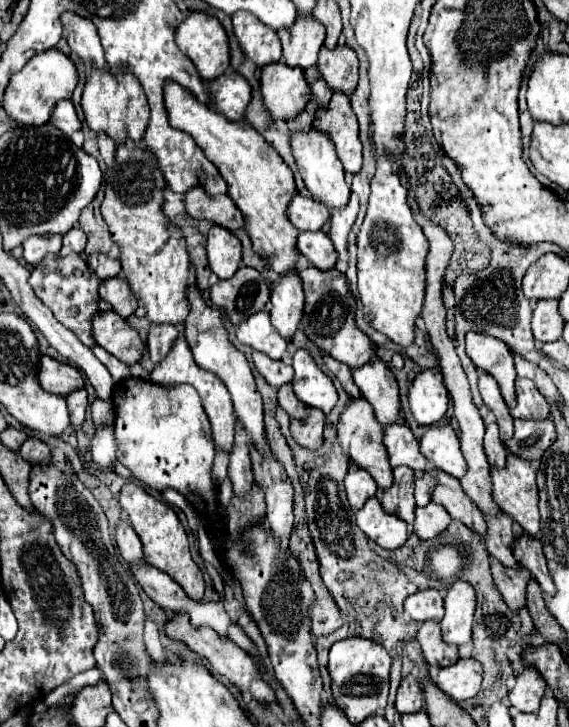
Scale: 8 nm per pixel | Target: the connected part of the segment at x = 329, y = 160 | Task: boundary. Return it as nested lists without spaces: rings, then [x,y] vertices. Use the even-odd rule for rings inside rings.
[[[310,128],[306,132],[296,130],[296,132],[290,132],[290,148],[292,148],[298,170],[304,178],[310,194],[316,200],[328,204],[330,210],[346,206],[346,200],[350,196],[350,186],[344,180],[344,168],[342,168],[342,162],[338,160],[336,152],[334,152],[334,144],[330,142],[330,136],[326,132],[316,130],[316,128]]]

